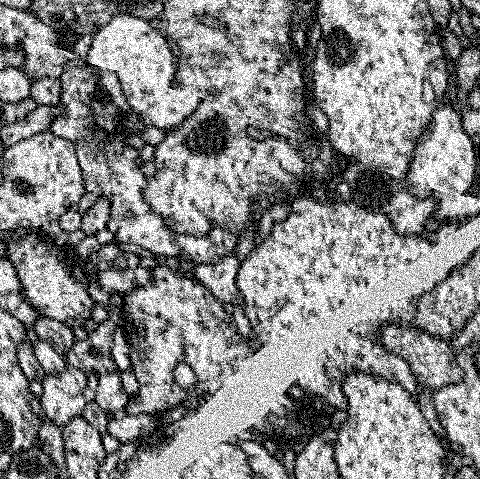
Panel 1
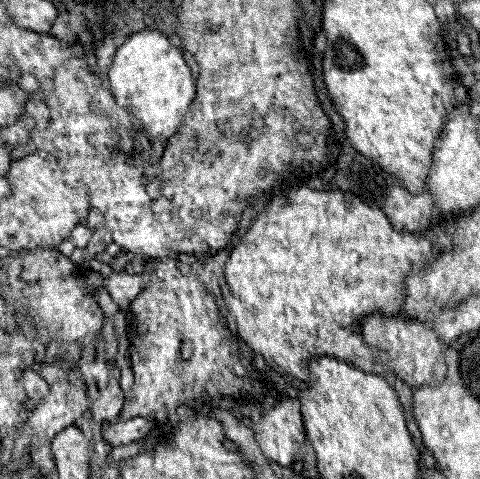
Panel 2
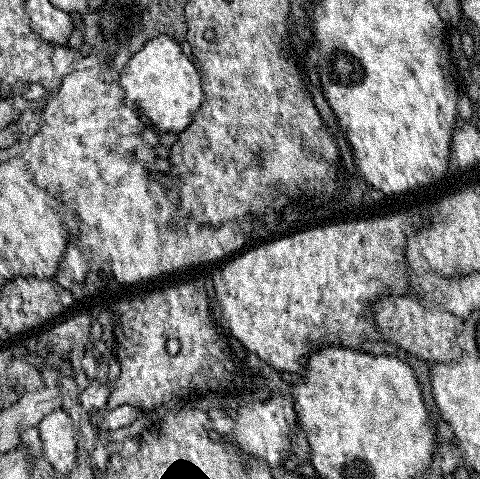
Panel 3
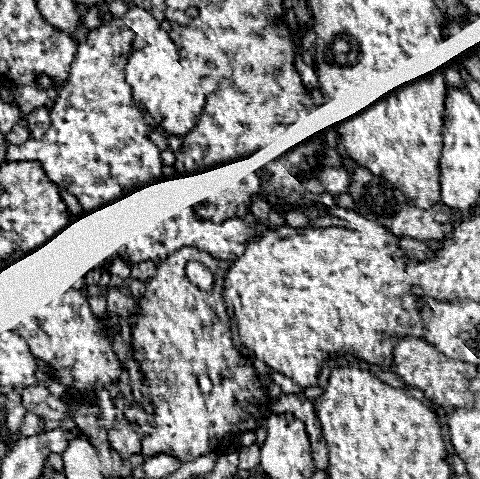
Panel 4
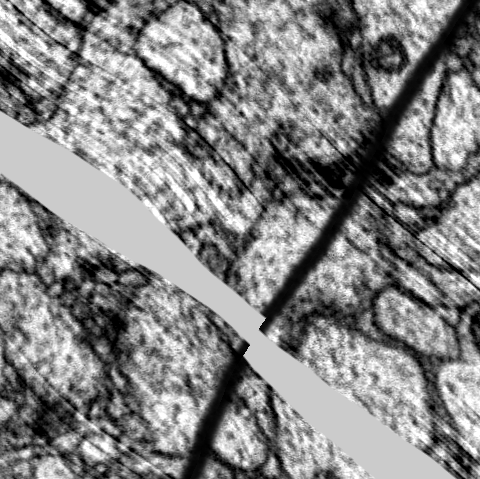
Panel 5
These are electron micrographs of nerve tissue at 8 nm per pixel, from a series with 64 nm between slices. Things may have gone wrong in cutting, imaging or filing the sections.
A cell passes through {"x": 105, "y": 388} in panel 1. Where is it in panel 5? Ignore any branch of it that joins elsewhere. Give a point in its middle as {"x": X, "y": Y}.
{"x": 97, "y": 449}

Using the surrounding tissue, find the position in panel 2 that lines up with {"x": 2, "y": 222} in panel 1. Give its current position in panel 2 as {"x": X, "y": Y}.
{"x": 16, "y": 240}

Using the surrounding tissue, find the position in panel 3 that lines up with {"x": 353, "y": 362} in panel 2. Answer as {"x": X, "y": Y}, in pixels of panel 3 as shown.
{"x": 361, "y": 348}

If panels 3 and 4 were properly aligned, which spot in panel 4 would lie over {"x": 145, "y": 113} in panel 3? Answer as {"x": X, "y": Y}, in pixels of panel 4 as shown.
{"x": 150, "y": 114}

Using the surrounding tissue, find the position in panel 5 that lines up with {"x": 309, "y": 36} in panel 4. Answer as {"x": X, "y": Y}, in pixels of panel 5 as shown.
{"x": 357, "y": 38}

